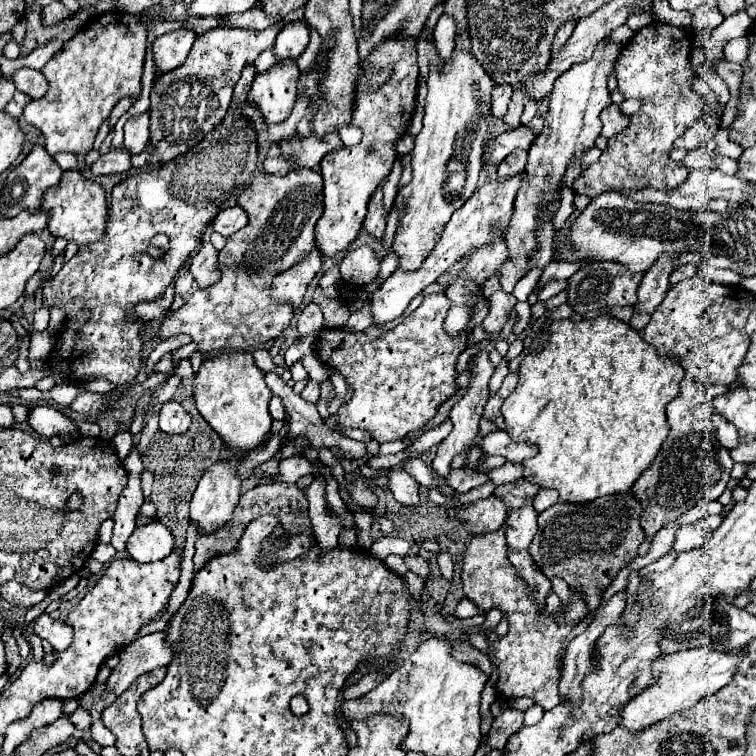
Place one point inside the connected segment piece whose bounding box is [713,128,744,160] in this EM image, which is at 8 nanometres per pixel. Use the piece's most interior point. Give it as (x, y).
(724, 146)

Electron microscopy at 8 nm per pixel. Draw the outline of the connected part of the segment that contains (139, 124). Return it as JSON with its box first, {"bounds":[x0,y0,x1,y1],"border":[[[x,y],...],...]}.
{"bounds":[125,114,149,154],"border":[[[137,114],[131,116],[125,126],[125,148],[131,154],[139,154],[145,150],[145,146],[149,144],[149,114]]]}

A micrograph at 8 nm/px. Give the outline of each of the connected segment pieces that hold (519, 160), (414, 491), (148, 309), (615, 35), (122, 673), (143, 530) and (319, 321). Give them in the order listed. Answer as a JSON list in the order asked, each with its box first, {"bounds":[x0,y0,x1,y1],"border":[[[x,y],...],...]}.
[{"bounds":[497,150,527,178],"border":[[[515,150],[511,156],[507,156],[499,166],[497,166],[497,176],[507,178],[507,176],[517,176],[523,172],[527,164],[527,150]]]},{"bounds":[385,469,419,506],"border":[[[387,469],[385,476],[389,480],[389,488],[395,496],[395,500],[403,506],[417,506],[419,504],[419,484],[413,476],[409,476],[405,470]]]},{"bounds":[133,281,174,320],"border":[[[173,281],[165,290],[165,294],[159,298],[159,300],[153,300],[153,302],[141,302],[133,308],[133,316],[139,314],[141,320],[159,320],[169,308],[171,308],[171,302],[173,302],[174,296],[174,285]]]},{"bounds":[605,26,634,43],"border":[[[619,26],[619,28],[615,28],[615,30],[611,30],[607,36],[605,36],[605,40],[615,40],[615,42],[627,43],[629,38],[634,36],[634,32],[629,30],[629,28],[625,28],[625,26]]]},{"bounds":[105,632,173,696],"border":[[[165,632],[139,636],[119,654],[119,664],[107,678],[105,690],[121,696],[141,674],[167,666],[171,658],[173,650],[165,644]]]},{"bounds":[127,520,173,562],"border":[[[159,520],[135,528],[127,540],[127,552],[135,562],[157,562],[173,550],[173,534]]]},{"bounds":[299,304,323,334],"border":[[[307,304],[299,316],[299,334],[315,334],[323,328],[323,312],[317,304]]]}]

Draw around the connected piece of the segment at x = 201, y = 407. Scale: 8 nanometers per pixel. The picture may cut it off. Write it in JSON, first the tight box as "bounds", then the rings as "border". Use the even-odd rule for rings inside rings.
{"bounds":[193,352,273,454],"border":[[[221,352],[219,356],[203,360],[193,386],[197,410],[233,454],[247,454],[267,438],[273,422],[269,414],[269,400],[273,394],[263,380],[263,370],[257,368],[249,352]]]}

